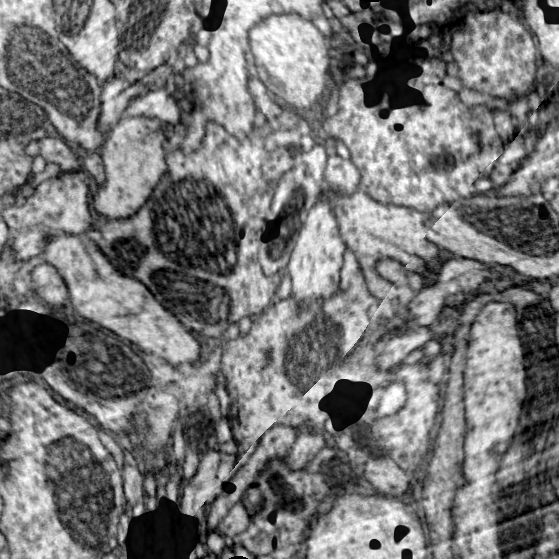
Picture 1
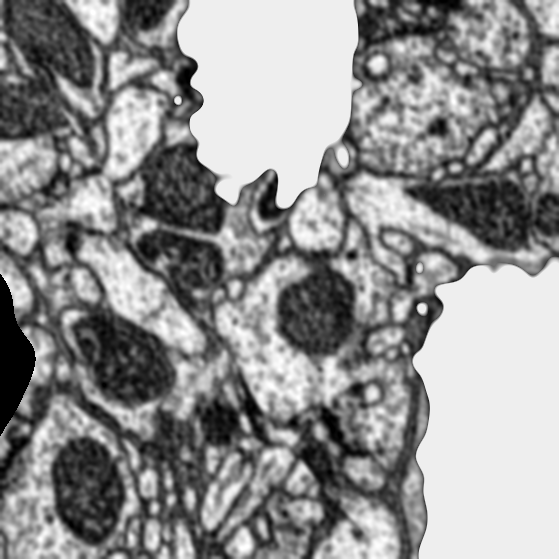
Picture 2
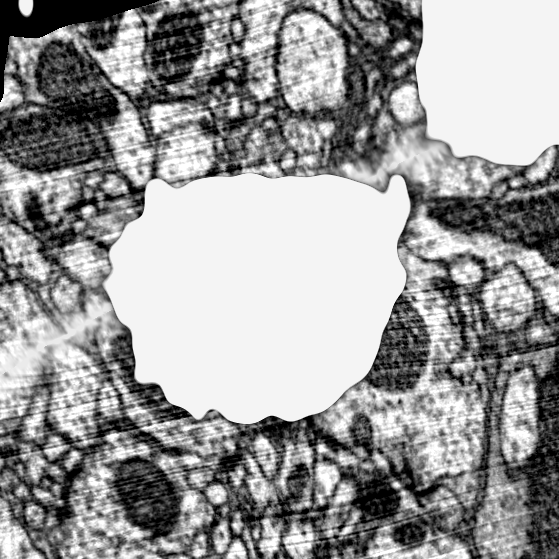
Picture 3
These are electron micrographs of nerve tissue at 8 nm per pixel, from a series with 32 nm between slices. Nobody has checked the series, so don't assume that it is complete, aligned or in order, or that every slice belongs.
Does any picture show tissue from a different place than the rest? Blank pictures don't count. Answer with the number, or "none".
none

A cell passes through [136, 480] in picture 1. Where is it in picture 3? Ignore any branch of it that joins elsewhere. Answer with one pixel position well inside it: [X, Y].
[217, 493]

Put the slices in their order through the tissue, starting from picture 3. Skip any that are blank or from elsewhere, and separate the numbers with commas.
3, 2, 1

